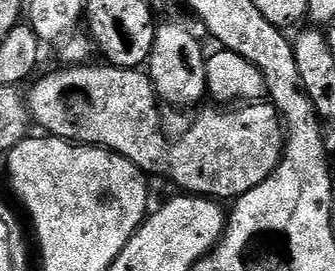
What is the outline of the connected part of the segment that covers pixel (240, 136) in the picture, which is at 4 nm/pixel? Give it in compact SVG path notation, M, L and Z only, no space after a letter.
M108 65L93 66L62 66L62 71L45 76L29 92L27 102L32 122L36 126L38 123L45 130L42 132L46 136L87 147L104 147L105 150L113 151L131 161L140 171L150 176L162 175L163 178L170 179L182 192L218 201L240 199L248 191L263 185L263 181L267 181L267 177L271 177L271 173L279 165L281 154L285 152L286 133L281 115L272 103L249 101L232 109L221 105L202 106L196 112L198 115L194 117L193 124L182 133L181 139L169 140L161 128L162 108L159 106L157 93L153 90L153 80L144 70Z

